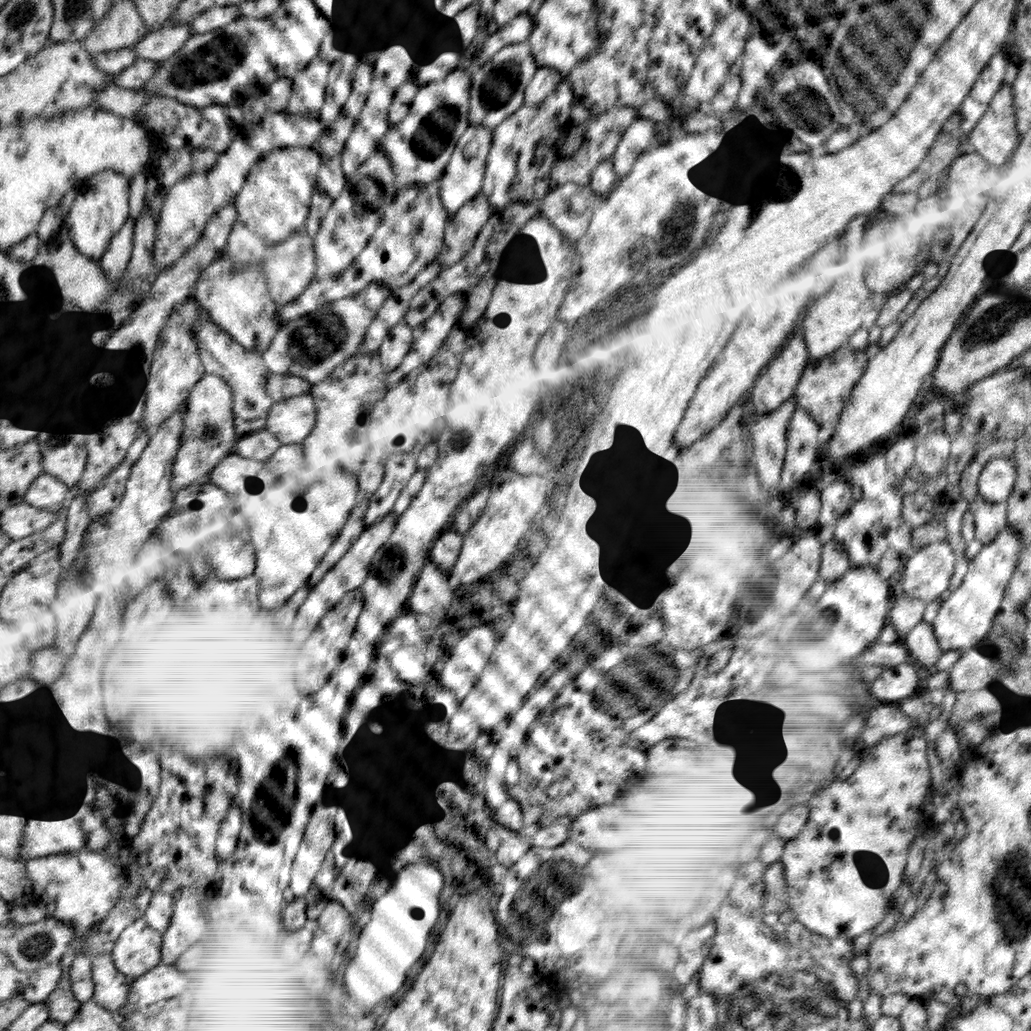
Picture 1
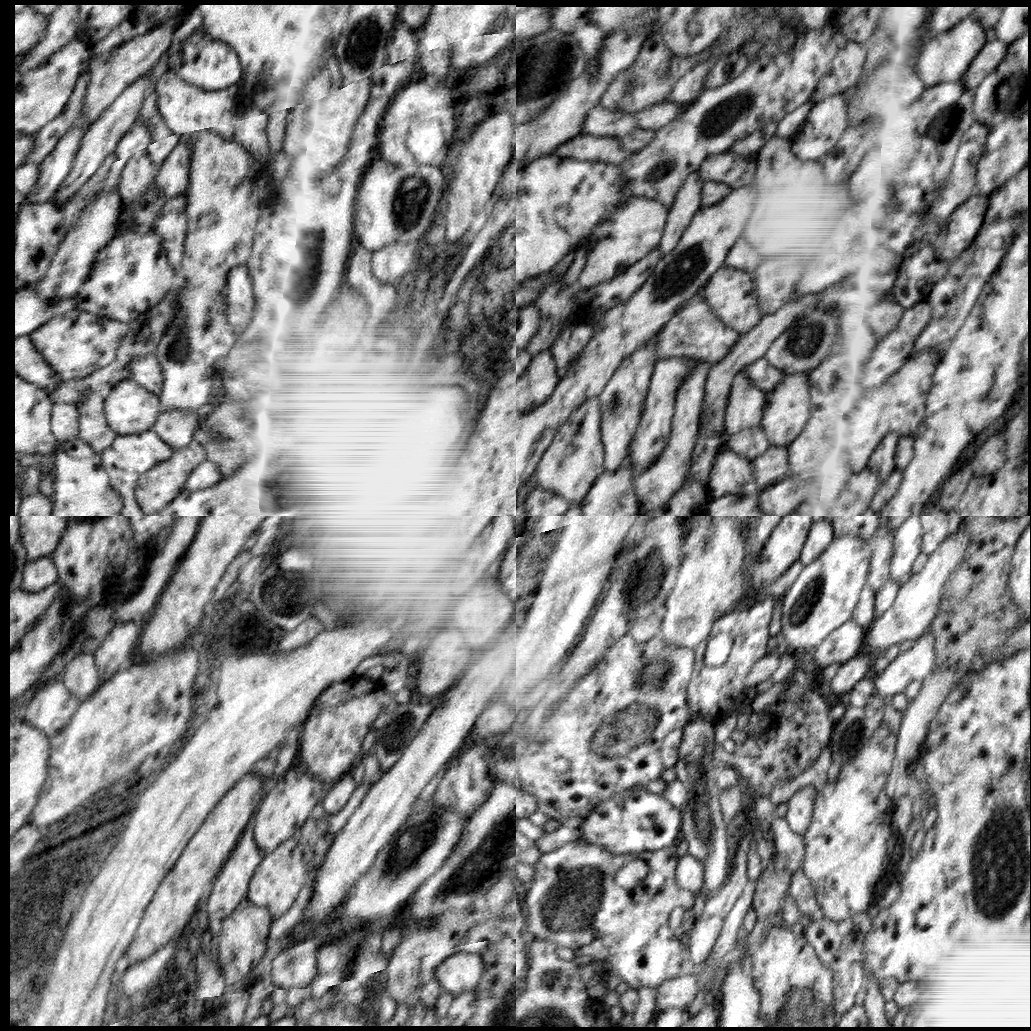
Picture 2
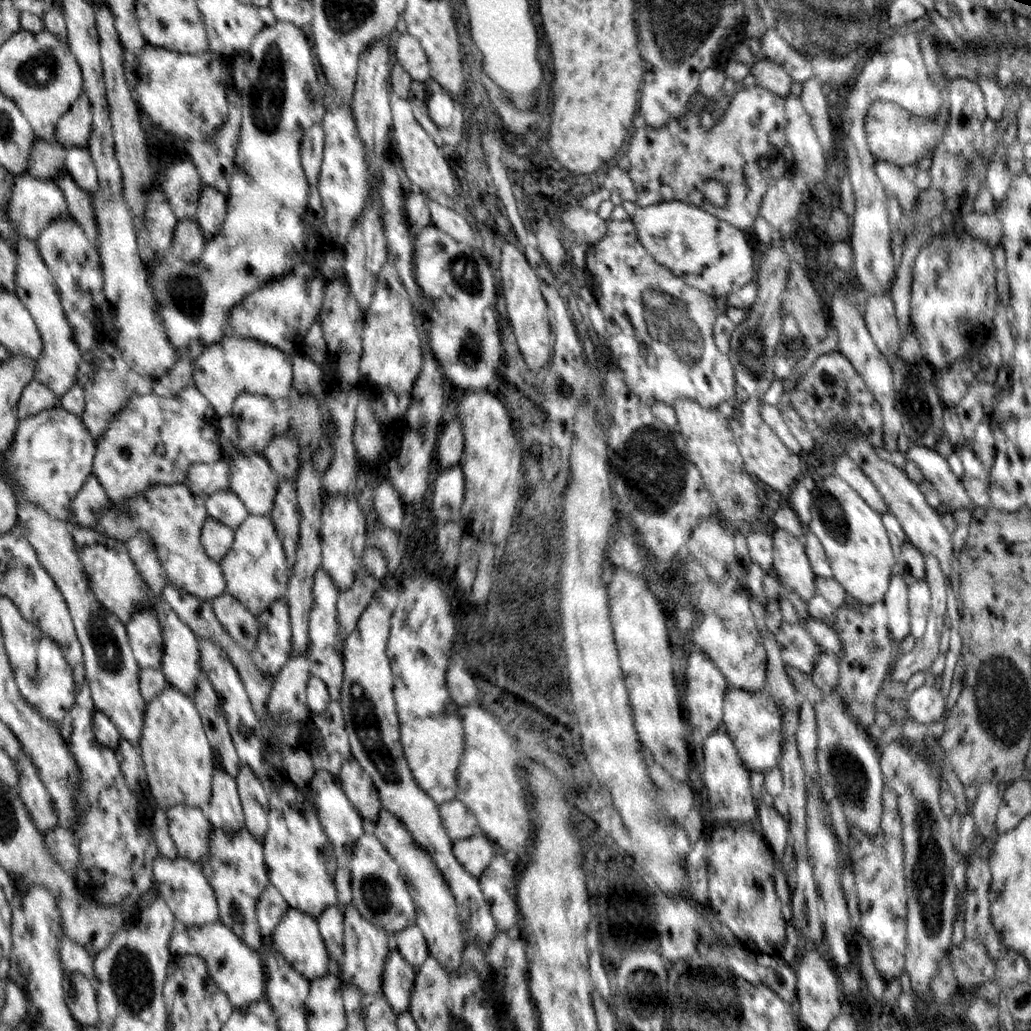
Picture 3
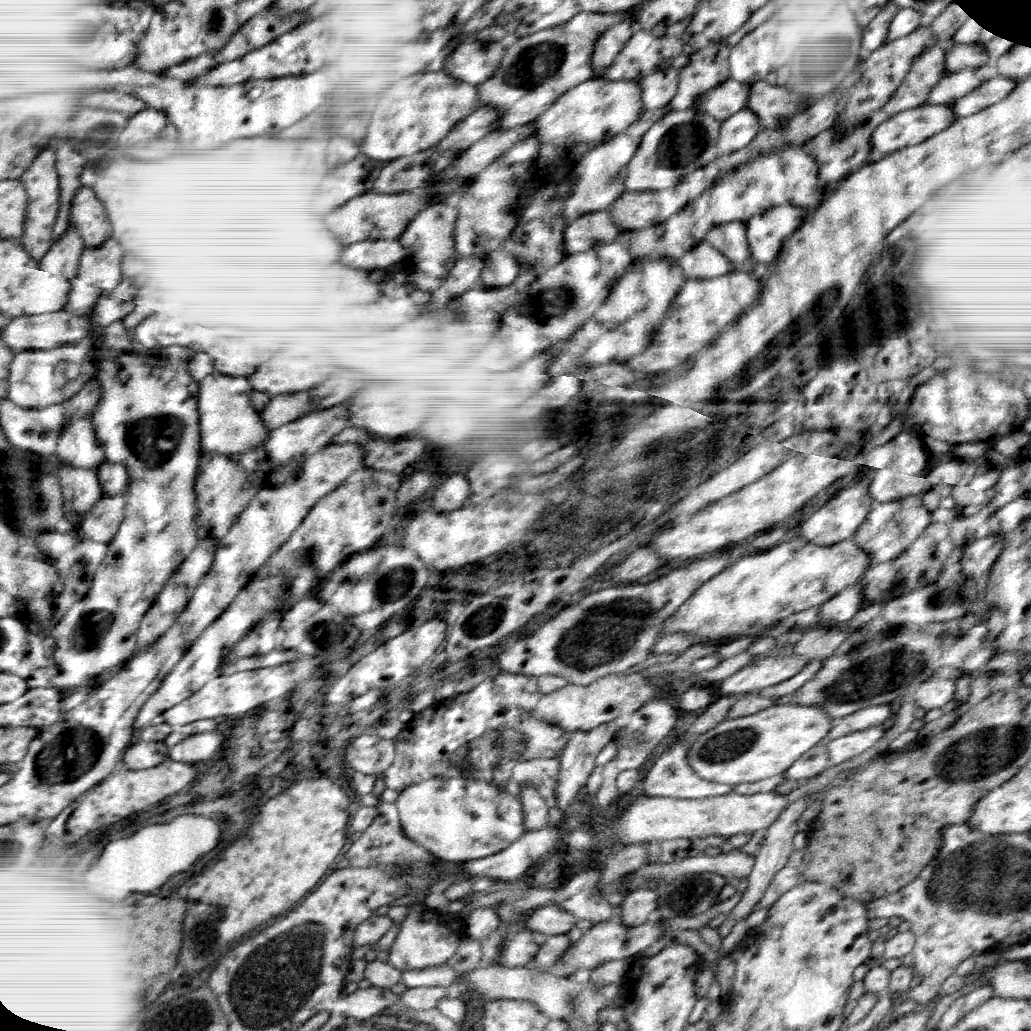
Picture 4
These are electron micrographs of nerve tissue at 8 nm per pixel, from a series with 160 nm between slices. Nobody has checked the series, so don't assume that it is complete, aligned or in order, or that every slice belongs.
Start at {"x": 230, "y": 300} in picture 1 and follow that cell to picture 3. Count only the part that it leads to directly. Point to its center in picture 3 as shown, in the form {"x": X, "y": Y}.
{"x": 147, "y": 639}

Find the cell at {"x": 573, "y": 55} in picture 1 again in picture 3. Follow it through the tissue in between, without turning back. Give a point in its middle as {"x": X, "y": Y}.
{"x": 399, "y": 981}

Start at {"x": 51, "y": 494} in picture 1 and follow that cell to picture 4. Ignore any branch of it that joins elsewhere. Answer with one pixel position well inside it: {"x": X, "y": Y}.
{"x": 88, "y": 214}

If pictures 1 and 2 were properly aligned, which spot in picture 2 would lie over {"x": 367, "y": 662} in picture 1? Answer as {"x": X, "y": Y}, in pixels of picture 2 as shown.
{"x": 379, "y": 147}

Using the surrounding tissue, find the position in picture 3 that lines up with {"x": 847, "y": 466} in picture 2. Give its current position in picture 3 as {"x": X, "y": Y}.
{"x": 347, "y": 519}

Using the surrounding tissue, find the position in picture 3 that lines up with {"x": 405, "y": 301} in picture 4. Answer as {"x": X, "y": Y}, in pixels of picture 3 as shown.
{"x": 280, "y": 615}

